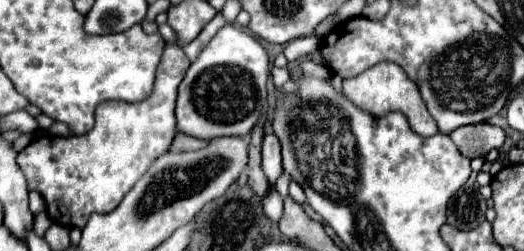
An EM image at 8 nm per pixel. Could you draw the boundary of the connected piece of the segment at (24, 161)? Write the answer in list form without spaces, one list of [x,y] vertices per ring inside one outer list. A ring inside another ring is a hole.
[[[166,46],[158,64],[154,90],[140,102],[106,100],[98,104],[94,118],[96,124],[82,136],[40,136],[18,152],[16,162],[28,182],[30,190],[42,194],[46,212],[52,222],[62,226],[84,228],[90,214],[112,212],[126,192],[138,182],[146,168],[164,152],[176,132],[174,104],[176,88],[186,74],[190,60],[180,46]]]

